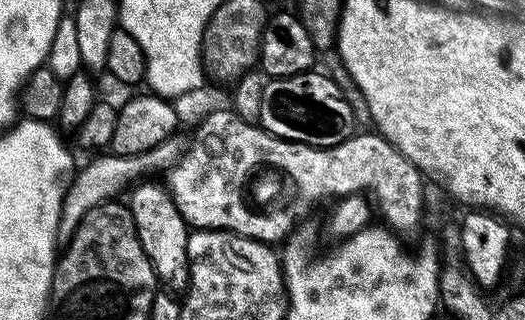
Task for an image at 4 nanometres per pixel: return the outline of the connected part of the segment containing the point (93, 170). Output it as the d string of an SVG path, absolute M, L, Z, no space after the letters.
M174 135L162 142L161 146L146 150L145 153L133 155L112 155L104 153L103 156L95 158L84 168L83 166L76 172L62 199L61 217L58 219L58 233L56 244L64 247L72 239L73 233L80 224L81 217L91 208L95 208L100 203L112 200L117 191L124 189L134 181L150 176L149 173L165 173L179 165L187 149L187 142L181 135Z

